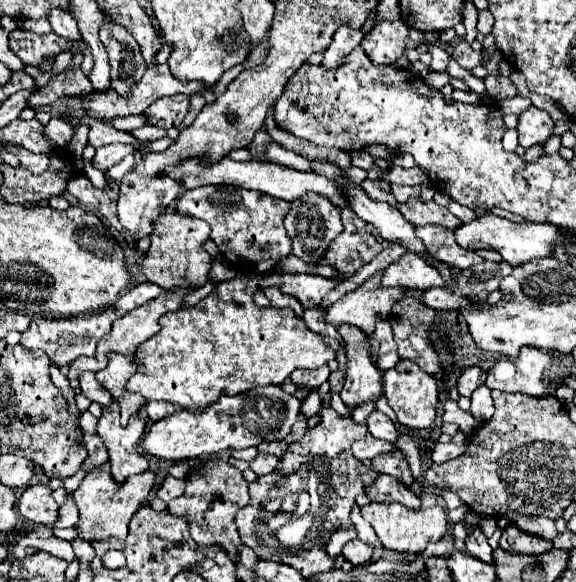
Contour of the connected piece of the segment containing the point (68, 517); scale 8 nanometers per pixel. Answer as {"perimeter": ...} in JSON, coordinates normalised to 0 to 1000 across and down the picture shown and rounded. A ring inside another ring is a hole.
{"perimeter":[[[128,844],[115,847],[115,864],[104,871],[104,892],[94,905],[132,905],[135,899],[135,875],[128,864]]]}

